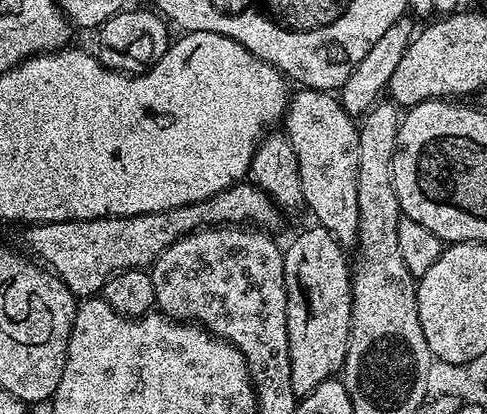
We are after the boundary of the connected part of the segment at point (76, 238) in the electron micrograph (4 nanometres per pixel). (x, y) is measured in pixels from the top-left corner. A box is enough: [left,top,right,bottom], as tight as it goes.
[24,183,277,299]

